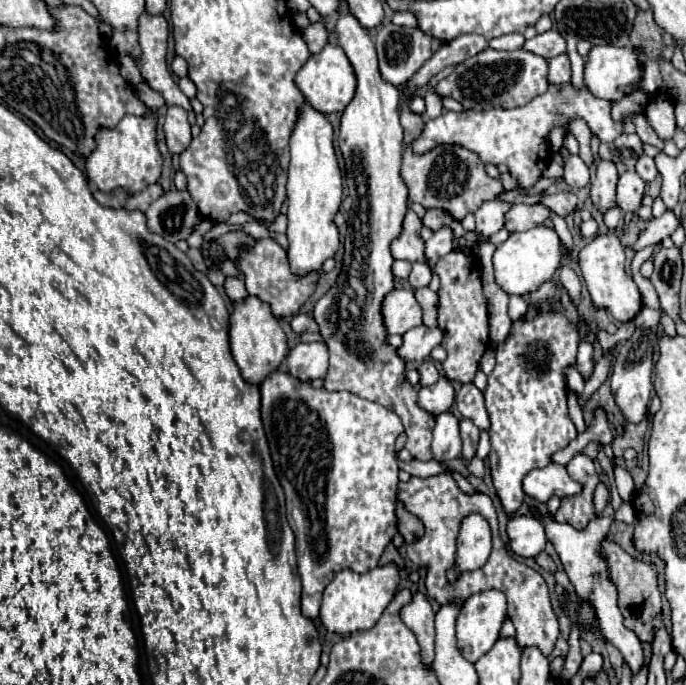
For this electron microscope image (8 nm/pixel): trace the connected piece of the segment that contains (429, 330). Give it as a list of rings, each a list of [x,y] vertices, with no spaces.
[[[419,325],[403,335],[403,343],[397,349],[397,355],[407,363],[423,361],[429,357],[431,349],[441,343],[441,339],[443,339],[443,331],[439,327]]]

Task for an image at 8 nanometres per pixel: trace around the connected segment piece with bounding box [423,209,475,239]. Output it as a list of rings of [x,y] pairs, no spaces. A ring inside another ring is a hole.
[[[429,209],[429,211],[425,213],[425,217],[423,217],[423,225],[429,227],[431,231],[437,231],[437,229],[441,229],[441,227],[449,227],[449,229],[453,229],[453,237],[455,237],[455,239],[457,239],[457,237],[475,239],[473,233],[467,233],[467,231],[461,227],[459,221],[455,221],[453,217],[449,217],[449,213],[445,213],[445,211],[441,211],[441,209]]]

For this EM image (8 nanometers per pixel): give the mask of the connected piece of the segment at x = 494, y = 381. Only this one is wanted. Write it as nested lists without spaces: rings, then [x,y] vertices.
[[[529,307],[521,319],[513,321],[509,337],[497,345],[497,365],[489,373],[485,405],[491,419],[489,467],[505,513],[515,513],[523,503],[523,477],[531,469],[547,467],[553,453],[577,437],[567,411],[565,377],[565,369],[575,365],[577,343],[577,325],[563,313]]]

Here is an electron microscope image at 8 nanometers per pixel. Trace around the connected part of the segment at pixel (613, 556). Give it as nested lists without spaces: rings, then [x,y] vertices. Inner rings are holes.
[[[603,539],[599,553],[607,559],[609,567],[609,579],[613,585],[617,585],[617,603],[625,617],[625,627],[637,633],[637,637],[643,643],[653,643],[655,631],[663,625],[661,623],[661,593],[657,589],[657,571],[651,563],[635,561],[631,555],[627,555],[617,543]]]

